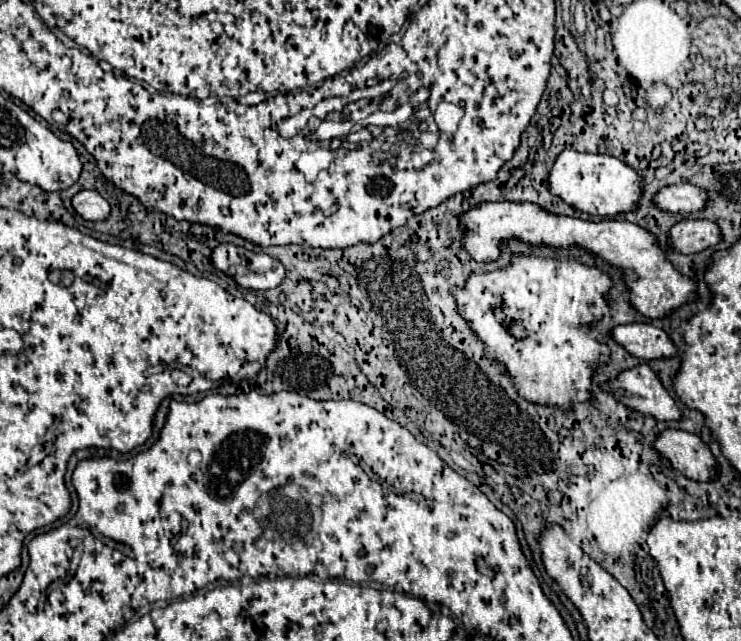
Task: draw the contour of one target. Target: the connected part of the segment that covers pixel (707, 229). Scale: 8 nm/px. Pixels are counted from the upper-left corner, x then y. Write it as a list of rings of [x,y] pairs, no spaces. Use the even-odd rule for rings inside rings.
[[[682,219],[670,229],[668,237],[674,251],[688,255],[716,245],[720,241],[720,231],[706,219]]]

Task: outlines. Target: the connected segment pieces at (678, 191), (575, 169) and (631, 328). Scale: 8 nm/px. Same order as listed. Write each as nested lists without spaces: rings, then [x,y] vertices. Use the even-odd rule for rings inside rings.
[[[682,183],[682,185],[662,187],[658,193],[654,193],[652,203],[664,211],[692,213],[692,211],[700,211],[704,207],[706,199],[708,199],[708,195],[704,189],[700,189],[692,183]]]
[[[566,149],[556,157],[556,163],[548,173],[548,189],[574,209],[580,209],[588,215],[612,217],[636,207],[636,199],[640,199],[640,175],[636,175],[632,167],[620,163],[616,157]]]
[[[628,323],[628,325],[616,325],[610,331],[612,339],[620,343],[632,357],[652,361],[660,357],[674,357],[676,347],[664,333],[664,329],[658,329],[650,323]]]

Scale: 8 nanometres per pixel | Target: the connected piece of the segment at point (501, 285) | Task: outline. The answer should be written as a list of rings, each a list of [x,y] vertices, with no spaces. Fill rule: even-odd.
[[[514,257],[512,263],[500,271],[470,275],[464,287],[452,289],[452,295],[456,295],[464,319],[472,321],[472,329],[486,343],[488,357],[506,365],[508,375],[512,375],[524,399],[532,399],[534,403],[568,407],[572,399],[576,401],[590,399],[590,393],[586,389],[590,387],[590,379],[592,379],[592,371],[594,371],[592,365],[596,361],[608,359],[608,349],[596,343],[598,339],[602,339],[602,335],[596,331],[592,333],[590,323],[604,315],[606,311],[604,293],[610,289],[610,285],[612,281],[604,271],[600,271],[598,267],[586,267],[578,261]],[[512,323],[522,323],[526,335],[514,337],[510,331]]]

